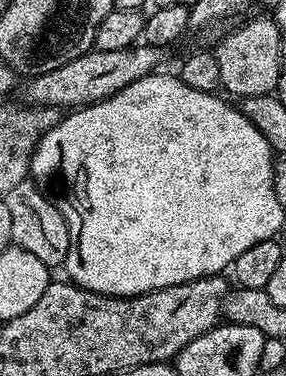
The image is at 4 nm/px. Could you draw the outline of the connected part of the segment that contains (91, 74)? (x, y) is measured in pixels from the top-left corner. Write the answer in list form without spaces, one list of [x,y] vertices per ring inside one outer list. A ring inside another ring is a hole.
[[[138,45],[128,49],[108,49],[107,51],[85,51],[76,61],[68,61],[68,65],[60,65],[60,69],[52,69],[43,75],[36,75],[25,80],[27,104],[36,107],[56,107],[59,109],[77,109],[89,107],[91,103],[98,103],[115,95],[120,89],[132,85],[132,81],[140,81],[146,75],[153,75],[159,70],[162,63],[163,48]]]

